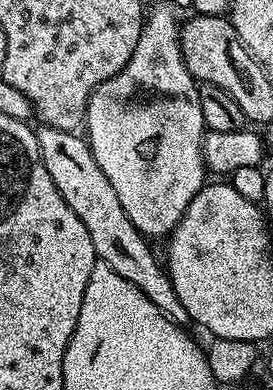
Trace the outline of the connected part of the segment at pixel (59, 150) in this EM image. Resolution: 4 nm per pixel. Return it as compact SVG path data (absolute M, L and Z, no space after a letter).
M42 124L36 130L39 143L39 155L43 159L43 167L47 167L47 175L51 175L51 183L59 187L59 195L79 215L79 223L87 227L87 235L91 235L91 243L97 252L97 260L102 265L111 267L115 275L123 275L127 283L139 287L159 311L169 321L185 327L190 324L187 307L183 307L179 295L175 295L175 287L169 278L169 270L164 264L157 262L153 249L147 238L127 219L127 211L123 211L123 203L119 203L119 195L115 195L115 187L111 187L107 175L99 171L99 163L95 163L95 155L91 151L88 140L80 132L72 129L60 129Z

